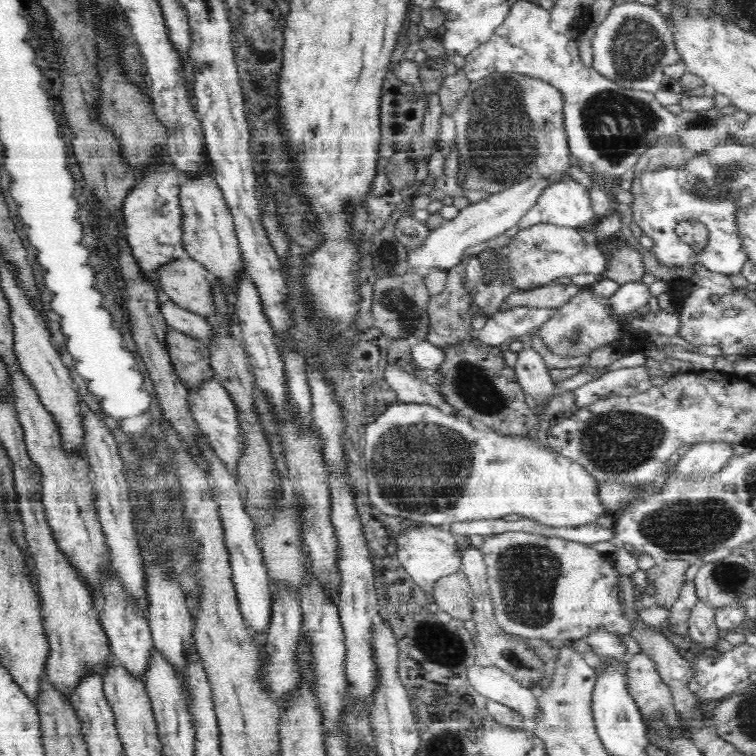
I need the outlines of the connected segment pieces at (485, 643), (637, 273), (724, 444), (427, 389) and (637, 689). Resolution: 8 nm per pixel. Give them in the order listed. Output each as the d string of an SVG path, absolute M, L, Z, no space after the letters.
M471 545L462 552L461 571L465 574L472 591L472 602L470 603L472 614L469 618L473 622L474 637L479 644L481 655L487 664L498 669L500 673L506 674L514 683L534 692L538 697L548 691L553 684L555 671L548 666L536 646L533 646L528 639L517 638L502 630L494 613L494 603L490 596L490 587L487 581L486 567L479 549Z
M626 246L612 254L612 258L607 261L607 268L601 277L622 286L632 284L632 282L641 282L644 275L642 255Z
M704 441L692 445L678 464L678 476L716 474L734 457L734 448L736 443L728 441Z
M388 366L384 378L398 393L402 404L430 404L444 414L451 414L462 422L472 425L472 419L454 408L437 386L428 384L423 378L408 374L395 366Z
M640 653L629 662L629 688L638 707L641 708L642 717L646 720L658 712L665 710L669 722L676 726L680 722L674 703L672 703L671 689L656 673L654 664L643 653Z

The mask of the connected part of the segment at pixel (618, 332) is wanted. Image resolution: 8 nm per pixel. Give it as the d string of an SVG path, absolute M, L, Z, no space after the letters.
M582 288L580 296L572 298L570 302L562 306L554 318L540 327L538 334L542 340L542 346L548 352L552 352L560 358L566 358L566 360L574 360L574 358L590 356L594 350L619 341L624 332L623 327L624 324L619 324L610 318L600 301L596 301L596 298L592 296L590 288Z

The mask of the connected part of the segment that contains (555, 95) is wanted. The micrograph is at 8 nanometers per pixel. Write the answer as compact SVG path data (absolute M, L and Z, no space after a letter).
M490 73L486 78L470 83L458 108L452 112L457 130L455 142L460 160L468 168L470 190L500 192L526 178L562 172L570 165L568 135L564 118L564 93L554 83L528 73Z

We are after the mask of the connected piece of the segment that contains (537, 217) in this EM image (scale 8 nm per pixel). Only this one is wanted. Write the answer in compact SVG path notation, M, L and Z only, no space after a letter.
M572 179L552 186L540 203L521 220L520 228L543 223L575 229L594 223L590 192Z

